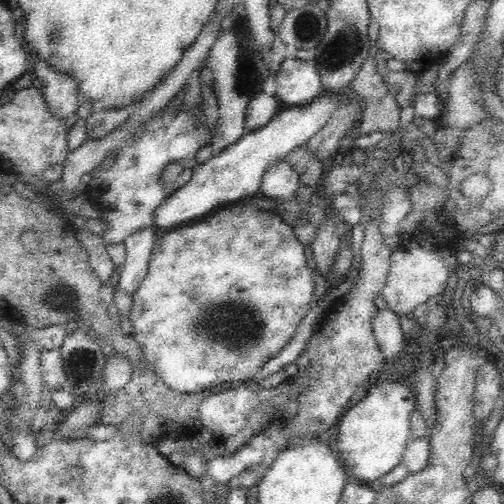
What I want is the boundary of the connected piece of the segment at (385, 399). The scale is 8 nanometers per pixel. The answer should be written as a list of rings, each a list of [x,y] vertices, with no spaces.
[[[390,380],[390,384],[378,384],[378,388],[374,388],[374,392],[366,396],[366,400],[358,400],[358,404],[350,412],[339,418],[336,448],[348,470],[358,478],[357,483],[382,479],[401,463],[406,443],[411,438],[409,427],[411,412],[414,412],[414,392],[410,392],[406,384],[394,384],[394,380]]]

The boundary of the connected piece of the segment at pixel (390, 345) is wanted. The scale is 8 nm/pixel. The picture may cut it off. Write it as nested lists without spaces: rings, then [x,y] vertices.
[[[380,306],[372,322],[378,348],[382,351],[386,362],[394,362],[406,344],[399,318],[395,312]]]

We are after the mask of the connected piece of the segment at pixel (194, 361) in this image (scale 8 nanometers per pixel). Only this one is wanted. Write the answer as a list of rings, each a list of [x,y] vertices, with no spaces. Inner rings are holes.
[[[244,204],[244,206],[232,206],[228,210],[219,209],[216,214],[206,216],[206,220],[184,226],[180,230],[168,232],[166,235],[156,238],[153,244],[147,275],[142,280],[140,288],[132,294],[132,310],[128,316],[134,331],[132,336],[136,339],[144,360],[152,367],[152,370],[164,381],[166,386],[179,393],[201,393],[208,386],[218,386],[222,382],[230,382],[234,385],[252,379],[257,370],[274,358],[278,352],[288,344],[293,337],[298,323],[310,310],[312,294],[314,292],[314,279],[312,270],[307,266],[305,258],[305,244],[300,243],[294,235],[291,224],[282,220],[275,210],[256,208],[256,205]]]

